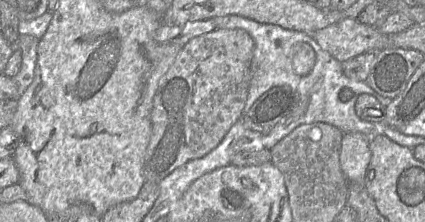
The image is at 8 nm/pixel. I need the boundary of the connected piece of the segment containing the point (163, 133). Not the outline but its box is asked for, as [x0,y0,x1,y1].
[143,29,254,184]

